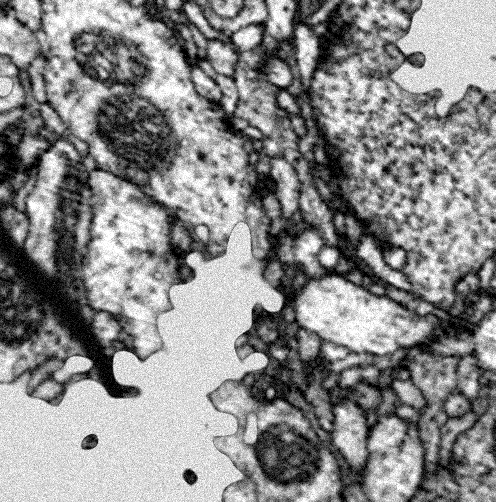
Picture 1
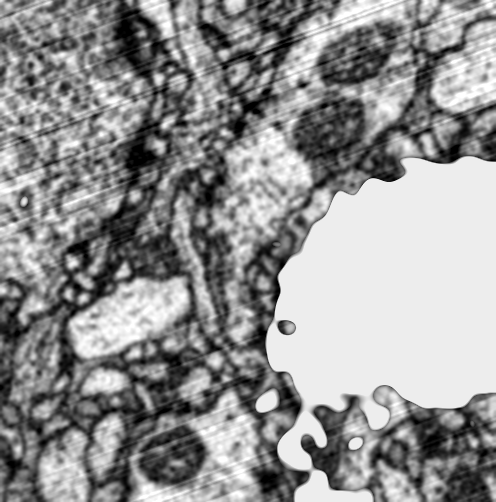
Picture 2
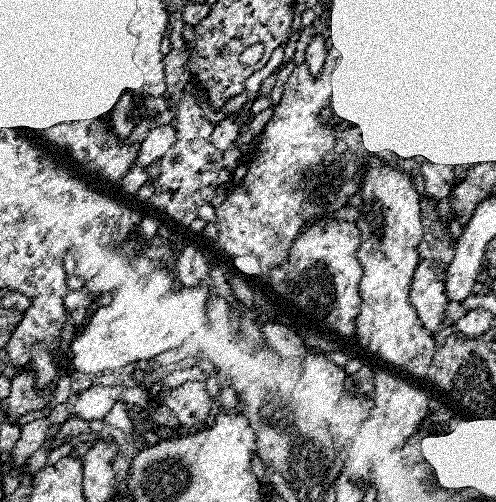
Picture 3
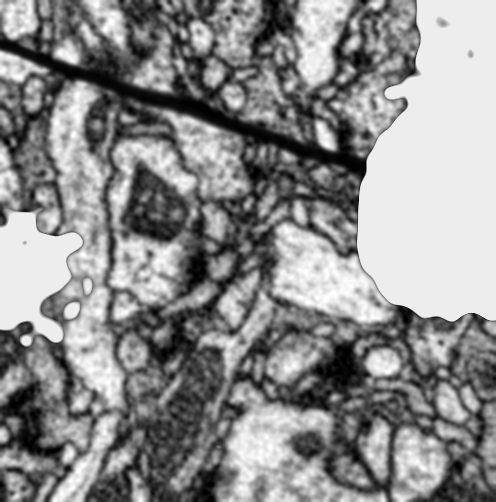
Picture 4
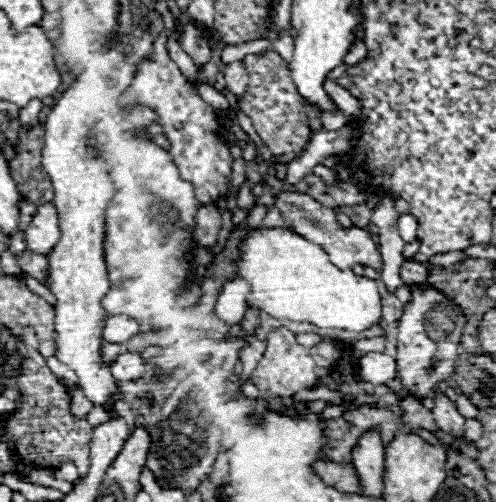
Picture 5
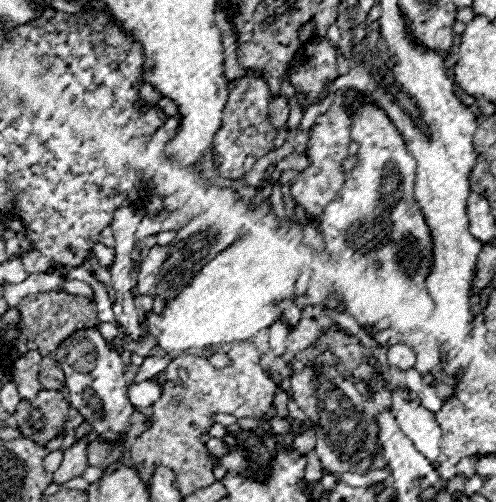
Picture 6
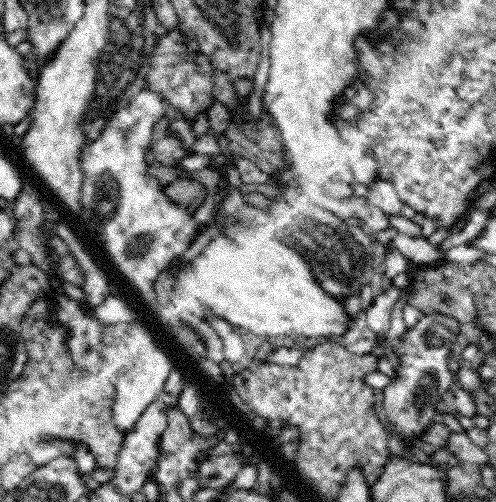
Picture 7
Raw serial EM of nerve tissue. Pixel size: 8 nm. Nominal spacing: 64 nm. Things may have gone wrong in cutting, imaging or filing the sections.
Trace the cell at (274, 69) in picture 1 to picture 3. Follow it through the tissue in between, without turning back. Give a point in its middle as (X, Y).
(156, 143)

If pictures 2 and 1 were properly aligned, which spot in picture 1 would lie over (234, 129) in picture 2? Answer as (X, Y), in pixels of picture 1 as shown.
(230, 125)

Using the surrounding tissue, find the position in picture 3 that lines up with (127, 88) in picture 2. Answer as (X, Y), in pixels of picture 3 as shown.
(111, 149)

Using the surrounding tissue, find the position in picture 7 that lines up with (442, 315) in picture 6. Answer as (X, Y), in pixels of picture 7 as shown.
(102, 293)

